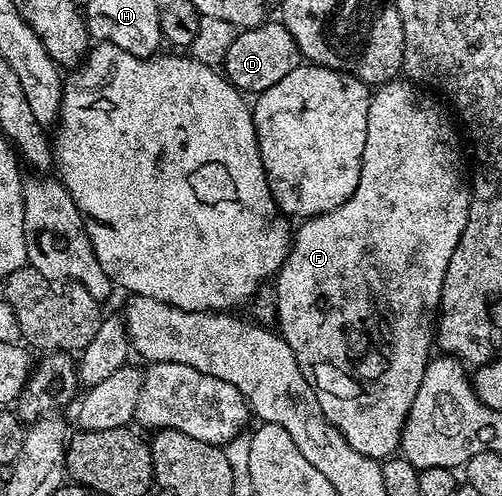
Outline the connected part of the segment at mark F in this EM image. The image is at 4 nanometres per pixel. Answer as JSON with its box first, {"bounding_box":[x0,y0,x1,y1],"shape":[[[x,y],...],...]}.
{"bounding_box":[274,78,470,462],"shape":[[[397,78],[371,93],[372,101],[368,111],[368,129],[366,130],[366,150],[360,171],[360,181],[354,194],[342,206],[330,210],[321,216],[314,216],[303,221],[300,229],[295,229],[292,246],[288,249],[288,257],[284,259],[274,283],[277,297],[277,315],[279,335],[296,354],[296,361],[304,375],[316,389],[316,397],[322,406],[329,422],[346,438],[346,442],[358,454],[369,460],[383,462],[393,455],[392,452],[401,447],[404,434],[404,423],[408,417],[410,406],[420,389],[424,372],[434,352],[434,333],[438,328],[438,313],[442,298],[442,284],[446,278],[446,268],[450,266],[450,256],[462,238],[462,230],[466,226],[470,188],[460,177],[460,148],[452,141],[452,128],[444,124],[444,116],[432,104],[427,104],[420,97],[421,89],[415,83],[404,78]]]}

